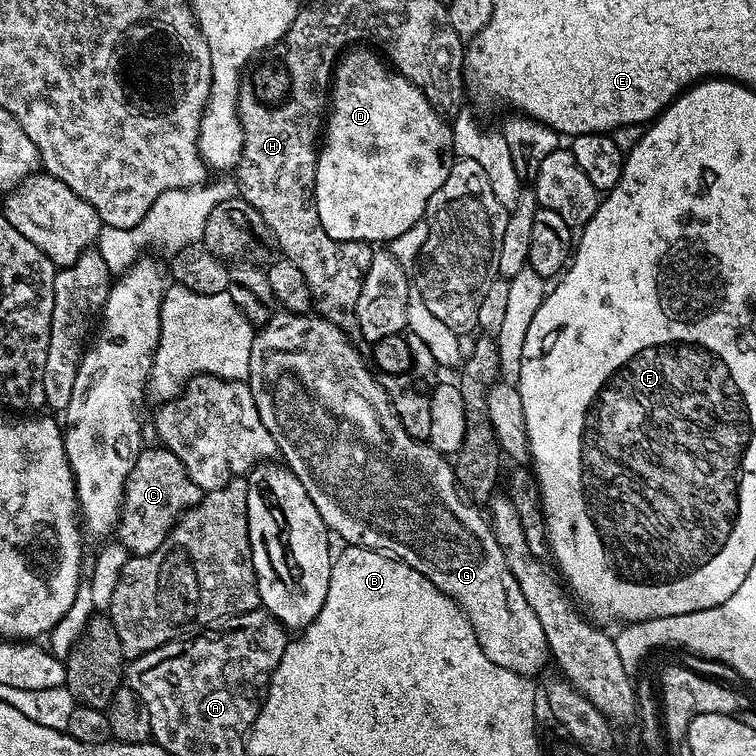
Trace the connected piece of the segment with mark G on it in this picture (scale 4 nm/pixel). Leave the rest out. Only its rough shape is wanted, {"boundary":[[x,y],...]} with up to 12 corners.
{"boundary":[[319,314],[246,383],[329,533],[430,578],[482,654],[549,663],[449,457]]}

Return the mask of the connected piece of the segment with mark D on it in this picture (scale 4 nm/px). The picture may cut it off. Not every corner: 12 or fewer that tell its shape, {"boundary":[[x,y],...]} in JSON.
{"boundary":[[364,46],[334,68],[318,222],[380,246],[425,219],[428,99]]}

